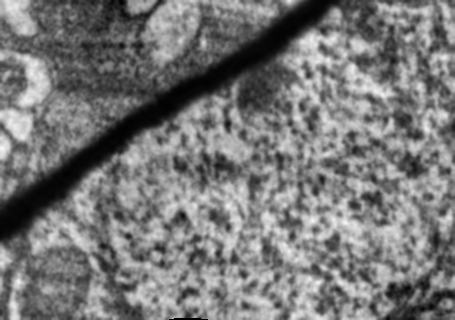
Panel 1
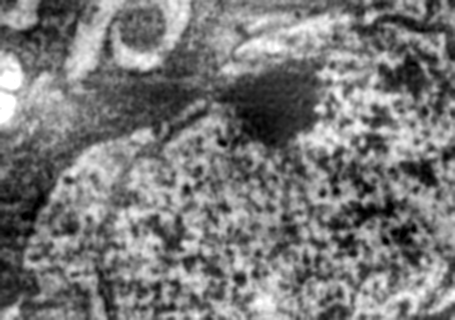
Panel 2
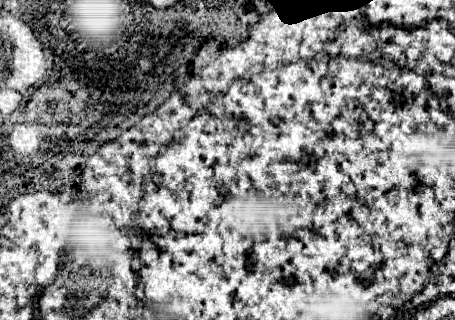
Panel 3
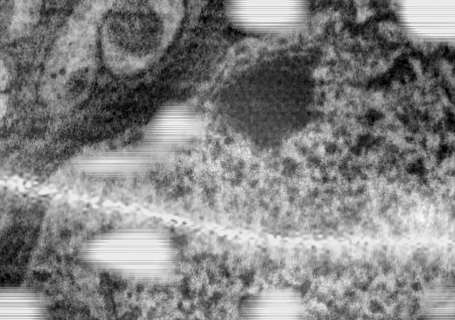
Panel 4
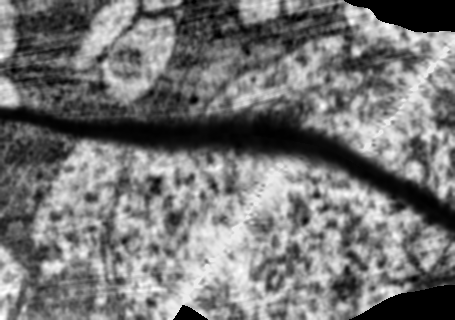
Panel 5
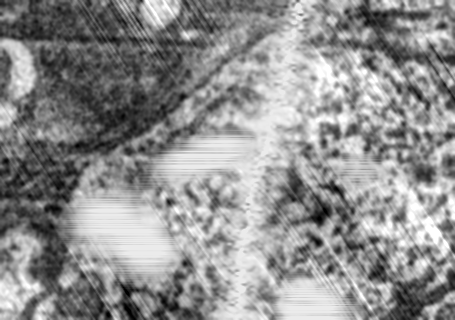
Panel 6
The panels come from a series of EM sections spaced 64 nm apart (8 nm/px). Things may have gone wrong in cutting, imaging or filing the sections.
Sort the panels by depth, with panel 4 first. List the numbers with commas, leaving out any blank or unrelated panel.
4, 2, 5, 1, 6, 3

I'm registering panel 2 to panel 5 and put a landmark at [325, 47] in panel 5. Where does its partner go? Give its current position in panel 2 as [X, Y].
[339, 12]

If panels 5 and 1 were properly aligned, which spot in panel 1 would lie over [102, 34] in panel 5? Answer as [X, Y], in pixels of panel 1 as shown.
[128, 13]

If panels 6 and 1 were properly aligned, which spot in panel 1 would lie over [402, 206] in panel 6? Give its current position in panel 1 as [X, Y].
[391, 205]

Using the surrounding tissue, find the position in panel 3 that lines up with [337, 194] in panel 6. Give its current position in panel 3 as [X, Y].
[334, 205]

